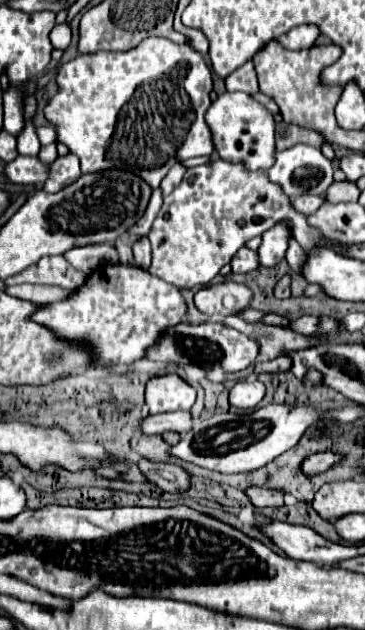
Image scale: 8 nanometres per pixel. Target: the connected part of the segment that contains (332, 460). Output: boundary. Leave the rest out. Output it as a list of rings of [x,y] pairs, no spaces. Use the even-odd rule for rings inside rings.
[[[317,452],[317,454],[311,454],[303,460],[301,472],[305,476],[317,476],[321,472],[327,472],[329,468],[333,468],[341,460],[343,460],[343,456],[337,454],[337,452]]]

